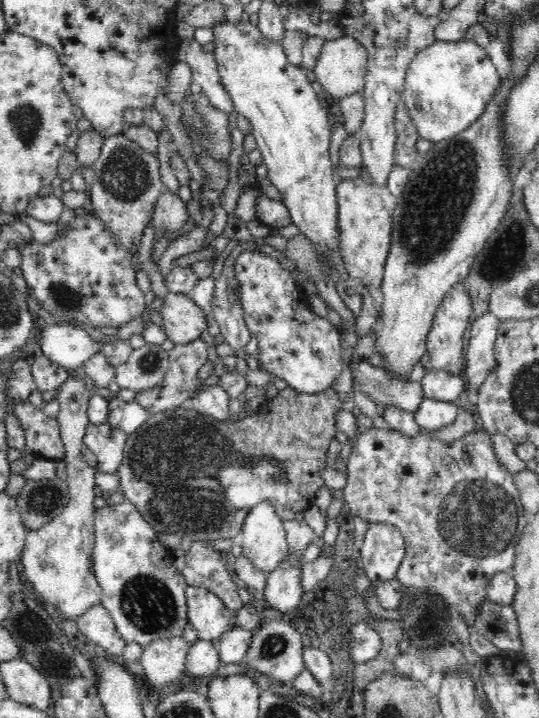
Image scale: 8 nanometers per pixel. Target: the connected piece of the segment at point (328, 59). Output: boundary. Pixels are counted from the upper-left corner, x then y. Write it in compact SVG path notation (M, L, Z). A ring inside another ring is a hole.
M344 35L324 43L313 68L319 81L334 99L362 92L368 72L367 49L356 38Z

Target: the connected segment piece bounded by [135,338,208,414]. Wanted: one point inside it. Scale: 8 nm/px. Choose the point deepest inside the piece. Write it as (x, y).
(181, 382)

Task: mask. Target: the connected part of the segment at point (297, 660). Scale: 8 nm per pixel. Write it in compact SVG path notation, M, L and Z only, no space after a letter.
M264 617L260 628L252 634L252 642L246 652L246 658L242 660L242 665L254 668L280 682L293 681L302 670L306 669L302 634L296 632L286 622L277 622L274 618Z

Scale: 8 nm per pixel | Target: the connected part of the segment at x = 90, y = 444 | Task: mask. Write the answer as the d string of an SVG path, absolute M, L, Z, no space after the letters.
M108 423L86 427L83 444L94 452L98 460L98 472L117 474L122 465L129 434L112 428Z

